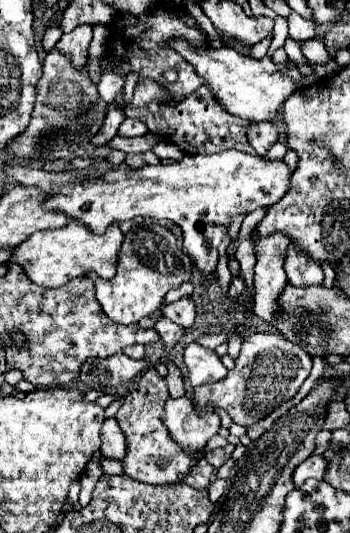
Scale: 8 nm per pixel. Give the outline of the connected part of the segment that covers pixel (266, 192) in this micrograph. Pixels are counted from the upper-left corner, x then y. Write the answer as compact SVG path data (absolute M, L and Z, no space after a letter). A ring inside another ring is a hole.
M229 150L219 154L197 154L197 156L183 156L179 162L173 164L157 164L157 166L143 166L143 168L129 168L127 164L121 164L119 168L109 170L105 176L101 176L97 182L91 184L75 184L65 186L57 192L49 192L49 198L45 202L47 208L59 210L69 214L71 218L81 220L87 224L95 234L103 234L105 228L113 222L133 220L135 216L155 218L163 220L169 218L183 230L183 248L193 256L195 264L201 268L203 274L209 274L215 270L219 260L219 244L223 238L229 236L229 226L235 216L249 214L257 208L265 208L271 204L277 204L285 192L289 192L291 184L291 170L283 160L267 160L261 156Z

